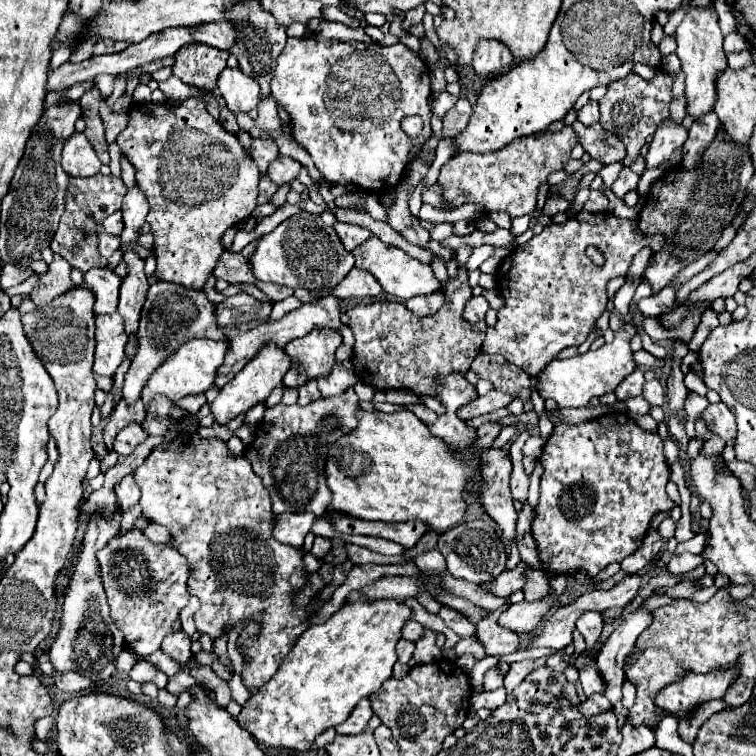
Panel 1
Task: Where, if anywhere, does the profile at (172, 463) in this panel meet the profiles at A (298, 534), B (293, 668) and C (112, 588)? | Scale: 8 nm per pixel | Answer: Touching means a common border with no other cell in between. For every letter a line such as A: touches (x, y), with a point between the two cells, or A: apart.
A: touches (277, 539)
B: touches (282, 660)
C: touches (189, 564)

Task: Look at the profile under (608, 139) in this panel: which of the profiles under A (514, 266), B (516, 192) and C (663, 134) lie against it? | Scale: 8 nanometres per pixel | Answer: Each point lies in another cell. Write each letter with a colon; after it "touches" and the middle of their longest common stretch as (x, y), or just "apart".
A: apart
B: touches (575, 133)
C: apart

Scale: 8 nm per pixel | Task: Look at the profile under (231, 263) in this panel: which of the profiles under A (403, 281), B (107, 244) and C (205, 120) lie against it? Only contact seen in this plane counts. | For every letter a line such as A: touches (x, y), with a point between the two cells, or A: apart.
A: apart
B: apart
C: touches (218, 261)

